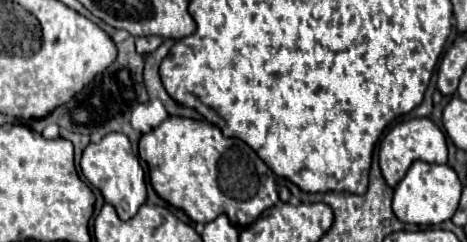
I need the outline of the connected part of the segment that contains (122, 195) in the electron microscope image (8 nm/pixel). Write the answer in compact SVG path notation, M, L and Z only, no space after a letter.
M108 133L102 137L100 143L90 143L80 159L80 169L84 177L100 189L104 195L106 203L110 203L118 217L122 221L128 221L136 215L140 205L146 203L146 179L144 179L144 169L140 167L138 157L132 151L132 145L126 135L122 133Z

